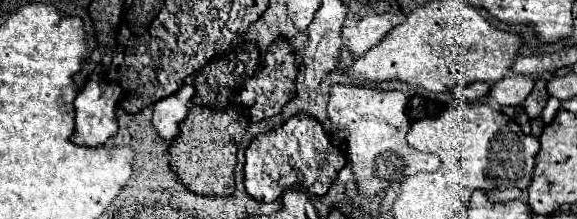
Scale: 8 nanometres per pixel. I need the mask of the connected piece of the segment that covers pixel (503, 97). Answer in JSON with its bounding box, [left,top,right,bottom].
[491,75,535,105]

